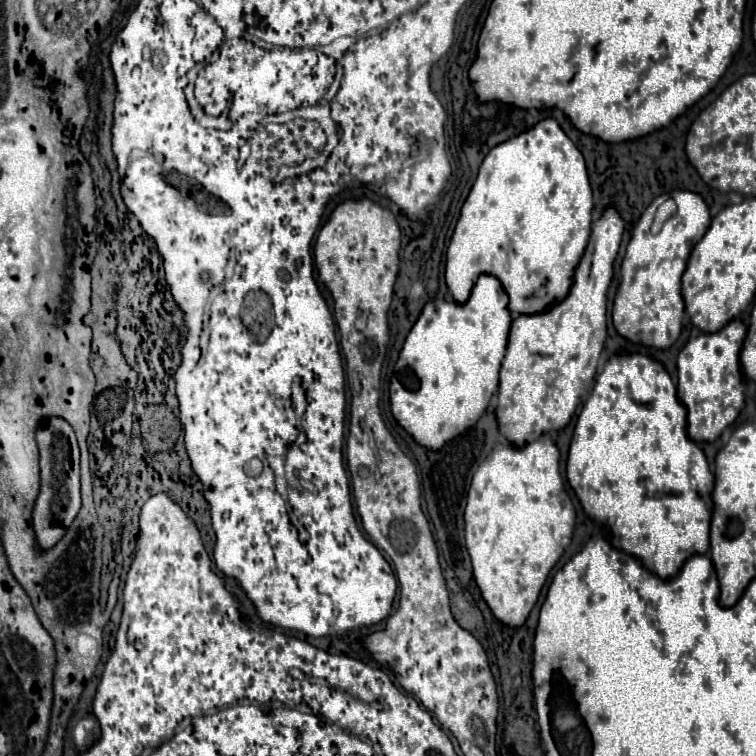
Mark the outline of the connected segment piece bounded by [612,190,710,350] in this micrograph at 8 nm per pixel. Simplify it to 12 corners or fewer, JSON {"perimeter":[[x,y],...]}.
{"perimeter":[[694,192],[650,232],[656,198],[626,246],[616,332],[670,348],[682,330],[680,278],[710,210]]}

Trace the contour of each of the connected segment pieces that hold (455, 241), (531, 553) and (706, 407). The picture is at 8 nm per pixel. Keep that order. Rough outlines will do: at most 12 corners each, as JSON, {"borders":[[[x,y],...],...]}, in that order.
{"borders":[[[556,120],[494,146],[446,252],[454,302],[572,288],[594,208]],[[548,434],[500,444],[470,484],[472,574],[528,620],[576,512]],[[732,320],[678,354],[688,436],[714,442],[744,406]]]}

